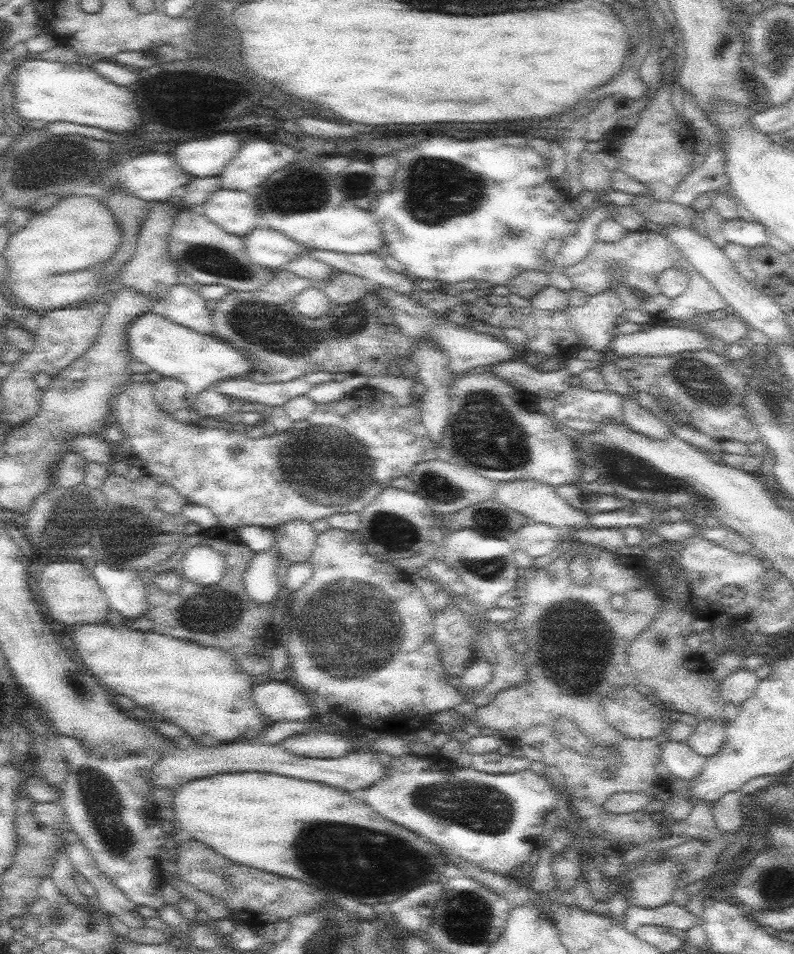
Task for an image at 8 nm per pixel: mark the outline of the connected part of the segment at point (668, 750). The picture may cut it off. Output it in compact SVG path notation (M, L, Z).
M670 739L664 744L664 750L662 750L662 765L678 779L682 778L689 783L702 774L706 760L706 756L694 752L686 740Z

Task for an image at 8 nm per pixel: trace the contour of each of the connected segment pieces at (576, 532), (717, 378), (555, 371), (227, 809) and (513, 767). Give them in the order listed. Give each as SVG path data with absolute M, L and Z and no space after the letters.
M580 528L571 530L571 534L582 544L592 544L606 548L614 554L621 556L643 556L645 551L639 545L629 547L626 545L624 528Z
M704 349L694 352L679 352L670 356L634 355L630 358L616 359L616 362L624 378L631 384L632 389L652 393L663 407L665 398L678 402L689 413L692 427L709 435L712 439L719 442L736 440L746 443L748 447L757 441L762 442L758 428L751 417L748 417L743 404L745 389L748 387L747 377L726 356L711 349Z
M520 358L490 365L488 370L516 387L517 390L531 395L538 395L539 391L544 391L544 396L548 394L558 396L566 393L574 378L570 370L561 363L544 370L537 370Z
M244 771L198 778L180 788L174 818L194 840L204 842L238 864L298 878L320 890L328 890L330 884L330 890L352 896L362 904L394 902L424 882L436 882L448 862L446 856L442 858L446 850L440 846L436 848L429 838L398 822L386 820L366 801L352 795L350 790L340 790L322 782L298 780L272 772Z
M497 751L473 754L471 764L472 768L488 774L512 774L534 766L527 757L515 753L502 756Z

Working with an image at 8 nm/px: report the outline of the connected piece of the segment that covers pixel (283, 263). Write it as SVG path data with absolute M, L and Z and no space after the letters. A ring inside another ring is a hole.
M258 226L251 233L243 236L244 248L248 252L248 258L254 264L266 266L266 268L288 268L288 261L304 255L314 248L302 246L296 240L288 238L286 234L278 230Z

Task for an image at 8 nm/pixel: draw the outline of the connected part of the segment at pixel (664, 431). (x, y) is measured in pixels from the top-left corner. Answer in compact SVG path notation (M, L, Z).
M624 396L622 411L624 423L627 423L630 429L649 438L663 440L673 434L670 427L664 423L664 420L660 420L658 416L649 412L646 408L642 408L637 398Z

